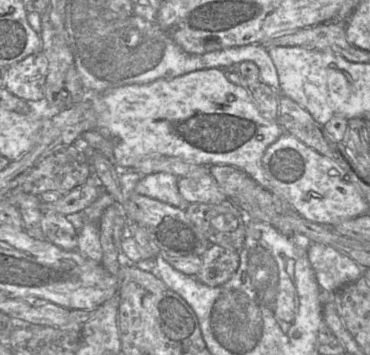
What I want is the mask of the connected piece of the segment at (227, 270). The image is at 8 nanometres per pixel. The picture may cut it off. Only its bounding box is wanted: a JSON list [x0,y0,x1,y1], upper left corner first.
[195,244,238,287]

